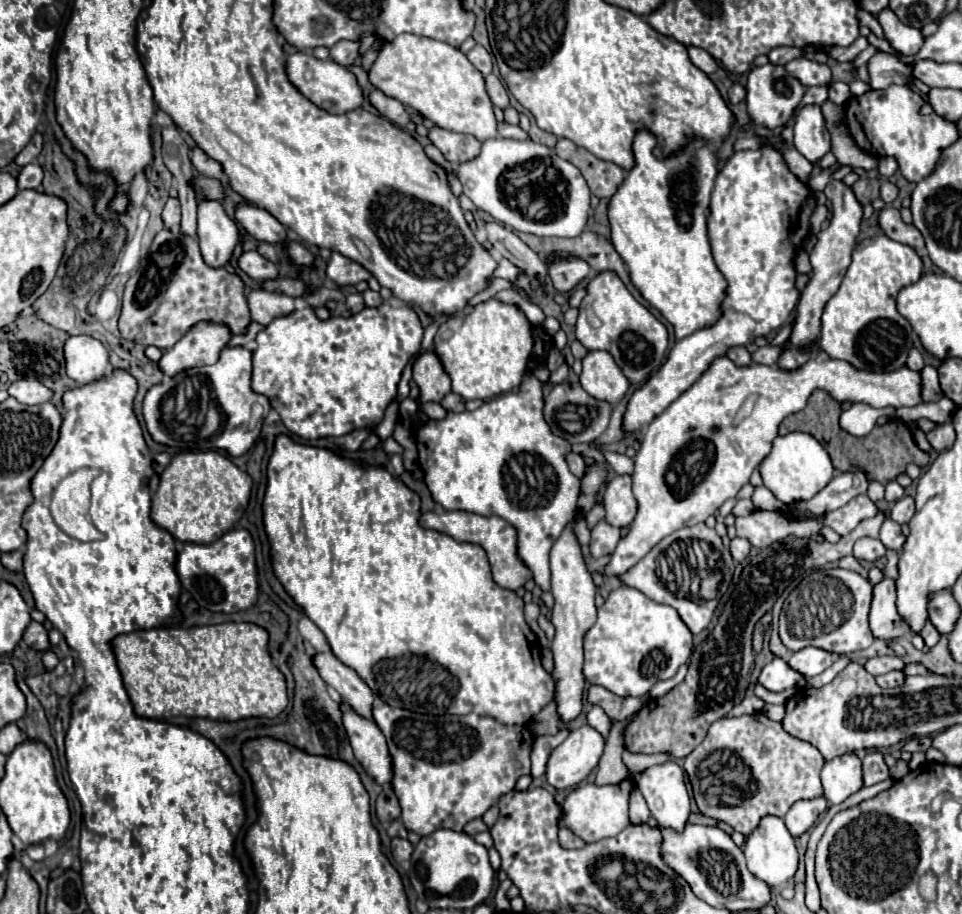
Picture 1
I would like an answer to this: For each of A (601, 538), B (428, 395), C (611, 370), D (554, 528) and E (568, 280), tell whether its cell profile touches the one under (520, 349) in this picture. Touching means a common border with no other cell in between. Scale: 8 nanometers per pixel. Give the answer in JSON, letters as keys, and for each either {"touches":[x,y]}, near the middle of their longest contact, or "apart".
{"A":"apart","B":{"touches":[443,367]},"C":"apart","D":{"touches":[498,395]},"E":"apart"}

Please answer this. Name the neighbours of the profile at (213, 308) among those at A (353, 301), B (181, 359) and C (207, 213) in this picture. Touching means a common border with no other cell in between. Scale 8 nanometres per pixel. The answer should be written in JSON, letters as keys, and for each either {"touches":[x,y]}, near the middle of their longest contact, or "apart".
{"A":"apart","B":{"touches":[198,324]},"C":{"touches":[203,258]}}

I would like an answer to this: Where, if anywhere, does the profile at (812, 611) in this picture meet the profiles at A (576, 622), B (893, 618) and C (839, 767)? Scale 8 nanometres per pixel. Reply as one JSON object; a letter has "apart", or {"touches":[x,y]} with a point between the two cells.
{"A":"apart","B":{"touches":[868,615]},"C":"apart"}

